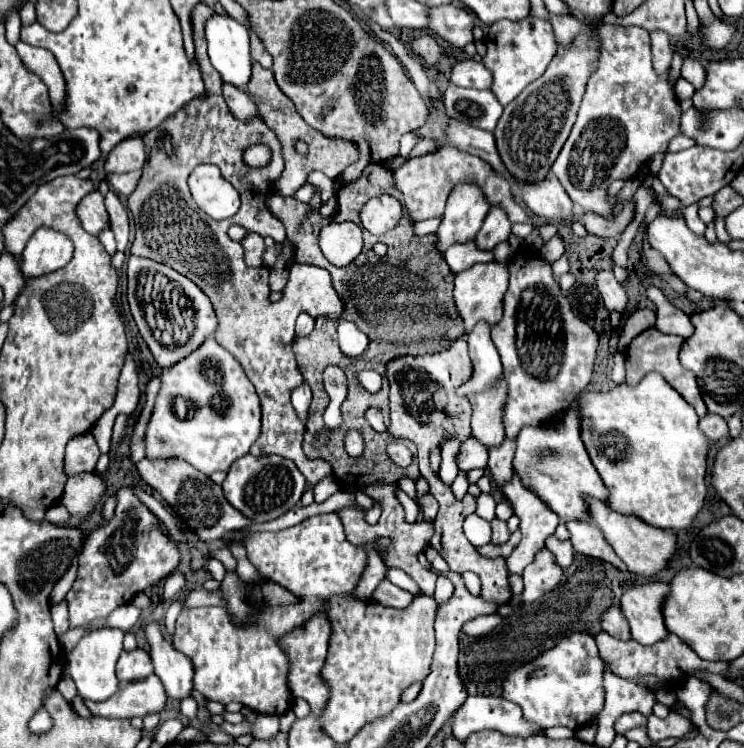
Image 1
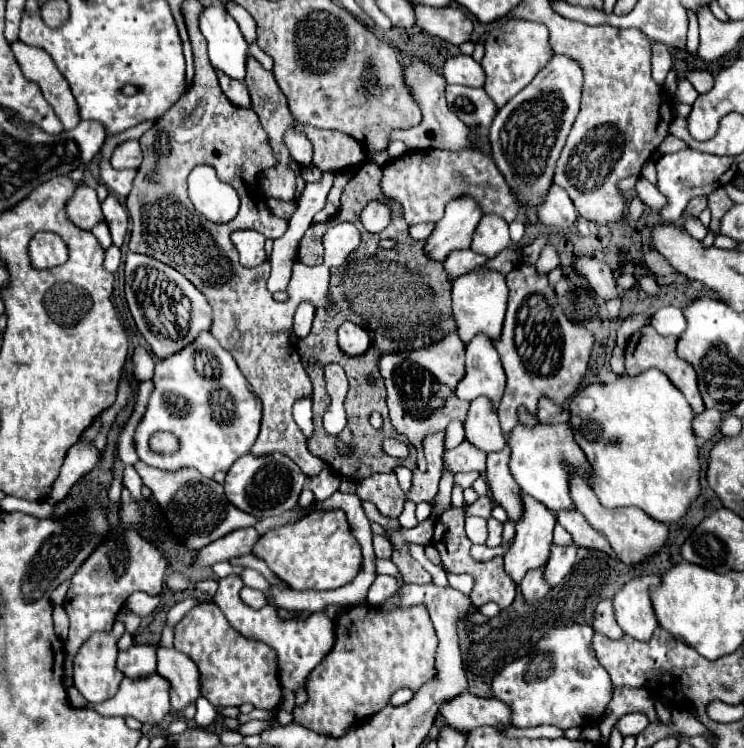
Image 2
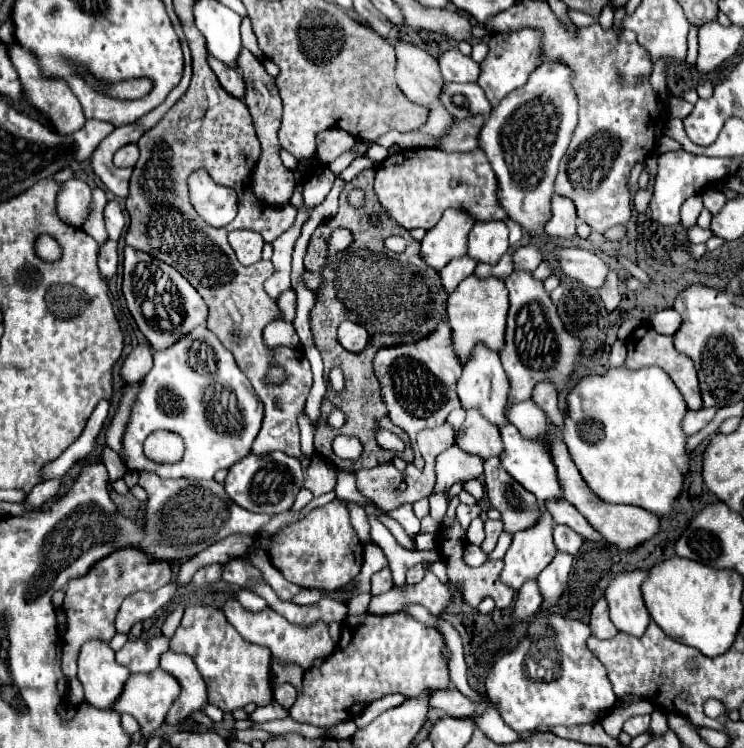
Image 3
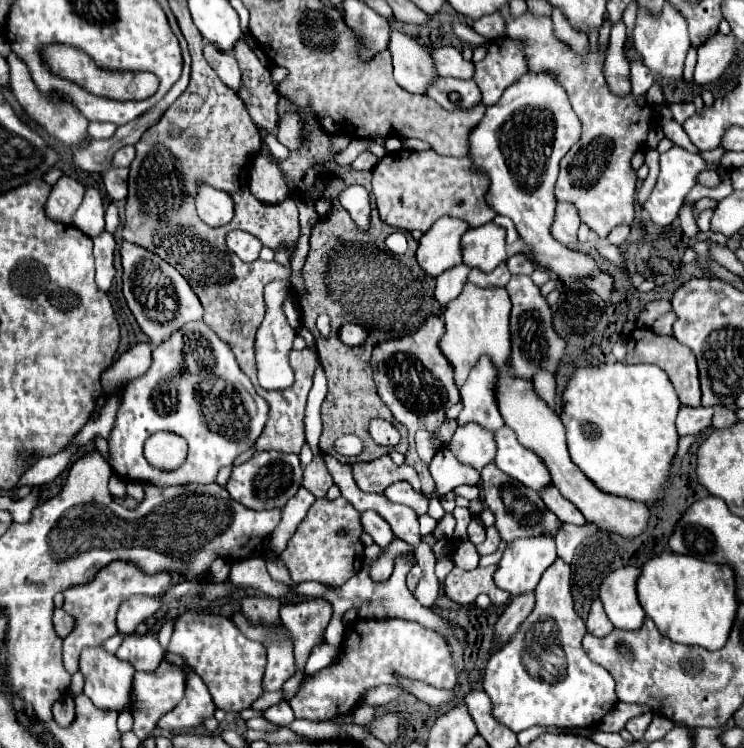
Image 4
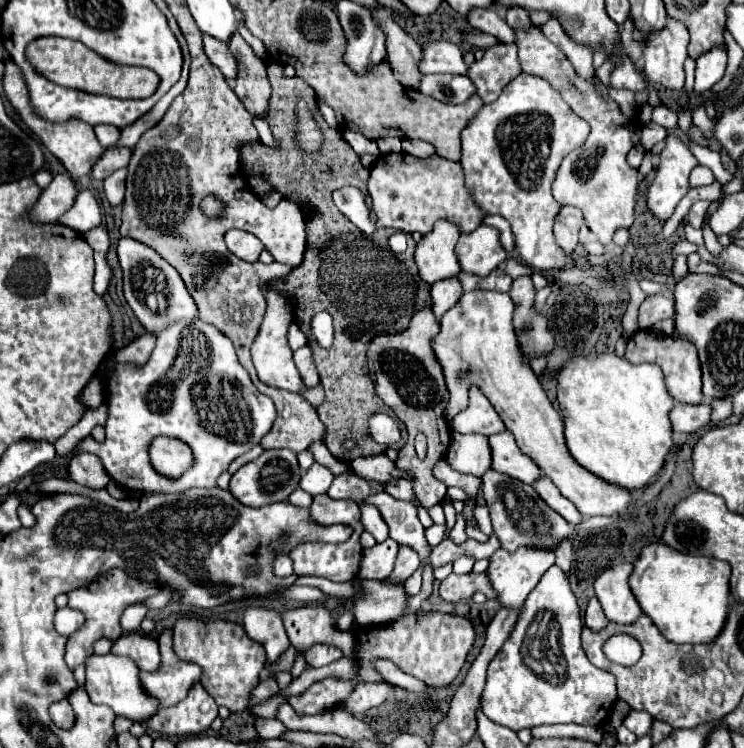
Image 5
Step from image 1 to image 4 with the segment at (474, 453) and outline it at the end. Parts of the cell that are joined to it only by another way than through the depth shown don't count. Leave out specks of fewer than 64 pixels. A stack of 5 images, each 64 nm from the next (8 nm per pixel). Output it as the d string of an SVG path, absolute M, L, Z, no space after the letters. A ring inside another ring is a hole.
M448 448L440 450L430 464L430 474L436 484L435 496L442 497L446 488L456 488L462 484L478 484L480 472L472 466L460 462ZM398 481L390 485L385 490L385 495L392 502L410 506L418 516L427 513L427 498L417 493L406 481Z

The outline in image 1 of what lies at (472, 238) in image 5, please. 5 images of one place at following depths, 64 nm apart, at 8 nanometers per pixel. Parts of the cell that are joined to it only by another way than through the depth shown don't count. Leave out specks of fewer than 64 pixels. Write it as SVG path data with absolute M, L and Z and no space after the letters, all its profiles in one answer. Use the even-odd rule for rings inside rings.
M492 206L484 220L482 230L476 236L476 242L478 246L482 246L482 250L492 250L498 242L508 240L510 228L512 224L508 220L508 214L500 206Z

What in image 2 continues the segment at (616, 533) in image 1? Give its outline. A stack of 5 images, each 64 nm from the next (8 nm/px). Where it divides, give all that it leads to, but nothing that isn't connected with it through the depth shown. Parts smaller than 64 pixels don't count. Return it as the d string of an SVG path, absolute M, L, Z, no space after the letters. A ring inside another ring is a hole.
M572 472L570 476L570 488L572 488L572 498L576 504L576 510L598 530L606 536L606 540L610 542L612 550L618 554L618 558L628 564L628 566L636 566L642 564L644 560L652 558L654 554L658 554L666 540L668 540L668 526L662 526L660 522L654 522L652 518L646 518L646 514L642 514L642 510L634 510L634 508L626 508L626 510L606 510L600 502L598 496L592 492L592 488L588 484L582 482L582 478L578 478L578 474Z

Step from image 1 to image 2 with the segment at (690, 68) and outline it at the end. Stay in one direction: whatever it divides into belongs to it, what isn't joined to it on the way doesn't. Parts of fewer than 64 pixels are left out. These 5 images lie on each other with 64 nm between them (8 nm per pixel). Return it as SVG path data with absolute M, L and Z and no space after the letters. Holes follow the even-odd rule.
M688 68L686 70L686 80L700 92L708 92L712 88L712 74L708 70L702 70L702 68Z

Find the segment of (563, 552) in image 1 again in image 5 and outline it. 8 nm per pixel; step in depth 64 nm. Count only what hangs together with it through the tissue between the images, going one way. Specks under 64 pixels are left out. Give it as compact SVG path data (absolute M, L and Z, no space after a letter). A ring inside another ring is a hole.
M550 566L524 602L524 612L510 638L488 666L482 692L482 710L496 724L518 732L540 724L584 724L602 726L614 708L616 682L606 670L590 664L582 654L582 620L568 574L560 566Z

